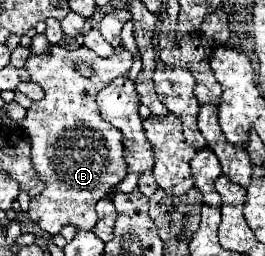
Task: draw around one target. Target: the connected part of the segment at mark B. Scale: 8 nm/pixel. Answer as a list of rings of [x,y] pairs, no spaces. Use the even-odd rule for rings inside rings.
[[[52,45],[48,55],[30,55],[30,59],[24,65],[36,85],[44,89],[44,99],[30,105],[26,119],[22,121],[22,129],[28,133],[28,139],[32,143],[32,167],[36,169],[36,175],[44,181],[44,191],[30,201],[28,215],[30,219],[44,229],[50,235],[58,235],[64,225],[74,225],[78,229],[92,229],[98,221],[96,217],[96,203],[112,193],[116,185],[126,175],[126,163],[124,163],[124,151],[122,151],[122,133],[108,125],[98,111],[96,95],[108,87],[118,75],[126,75],[132,67],[132,53],[128,51],[116,51],[110,57],[102,59],[96,53],[88,51],[86,47],[78,49],[66,49],[60,45]],[[76,63],[88,63],[94,69],[94,75],[82,77],[74,65]]]

